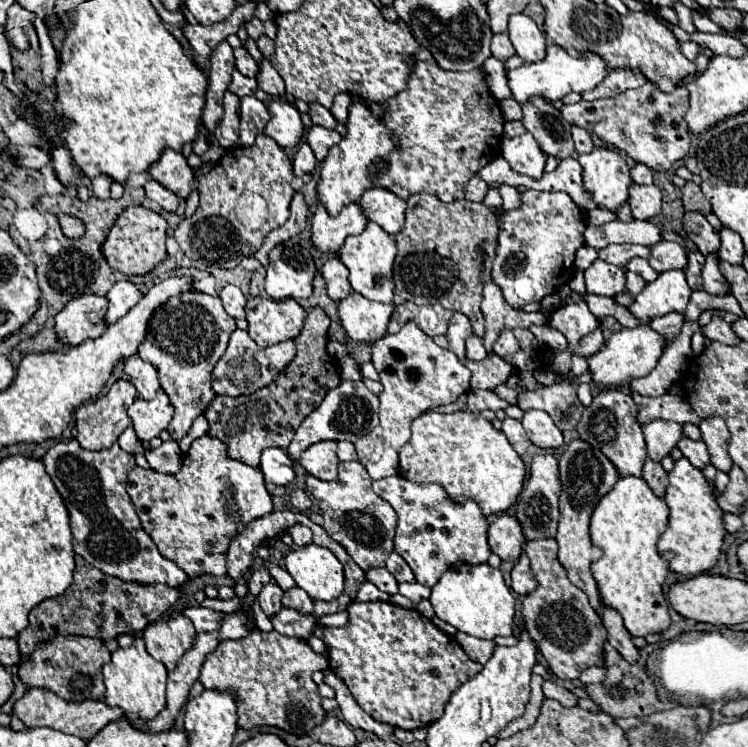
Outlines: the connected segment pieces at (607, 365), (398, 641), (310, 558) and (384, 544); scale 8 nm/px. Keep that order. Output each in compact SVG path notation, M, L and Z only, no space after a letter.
M636 326L632 330L622 328L620 332L612 334L592 358L588 358L588 370L592 382L602 388L630 388L632 380L642 378L654 370L662 352L664 338L660 338L660 334L656 334L650 326Z
M350 602L348 614L350 618L346 626L324 628L330 670L344 680L360 708L378 722L386 722L404 730L428 728L444 712L448 694L482 670L482 664L470 660L454 638L440 632L418 610L406 610L390 602Z
M308 544L304 548L290 550L284 562L296 586L306 590L312 600L330 602L342 594L344 570L330 550Z
M342 462L340 476L332 482L320 482L318 478L306 476L306 490L316 498L324 524L322 528L350 554L350 558L368 572L370 568L384 566L388 554L394 550L394 530L398 516L394 508L372 492L372 480L366 468L358 462Z

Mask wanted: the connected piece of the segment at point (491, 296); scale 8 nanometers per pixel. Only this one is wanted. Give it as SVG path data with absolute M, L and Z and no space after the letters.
M488 282L484 286L484 300L480 306L484 320L486 320L486 334L484 334L484 348L488 352L488 356L492 354L492 346L498 338L498 334L506 328L530 328L532 324L542 326L546 322L546 314L548 312L520 312L520 310L512 310L512 306L508 306L500 294L500 288L494 282Z

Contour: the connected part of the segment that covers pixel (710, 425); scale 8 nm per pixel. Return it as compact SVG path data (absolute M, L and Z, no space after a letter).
M708 418L700 422L700 432L702 432L702 440L708 446L710 452L710 460L712 466L716 470L722 472L730 472L732 468L732 460L728 456L728 440L730 440L730 432L726 428L726 422L722 418Z

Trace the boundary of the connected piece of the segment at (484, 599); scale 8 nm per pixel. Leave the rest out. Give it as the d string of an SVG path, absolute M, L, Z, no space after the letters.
M478 564L478 566L464 566L458 572L448 570L432 588L430 602L434 606L436 616L452 624L458 632L484 640L494 640L496 636L512 636L514 598L498 568Z

